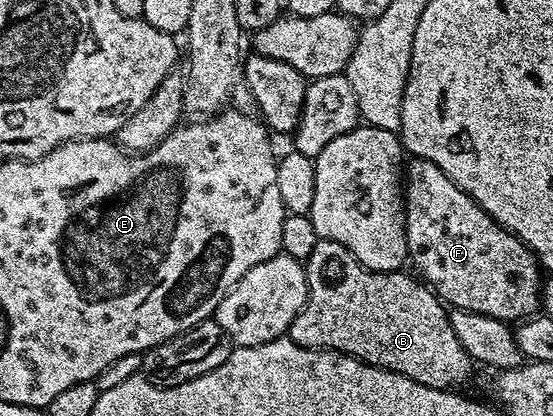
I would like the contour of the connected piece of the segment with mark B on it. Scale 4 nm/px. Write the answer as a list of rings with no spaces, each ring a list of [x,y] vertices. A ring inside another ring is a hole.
[[[320,238],[317,248],[309,252],[305,269],[307,303],[289,331],[291,341],[298,346],[337,350],[438,390],[454,391],[470,376],[473,359],[453,332],[448,307],[418,277],[370,270],[328,238]]]

